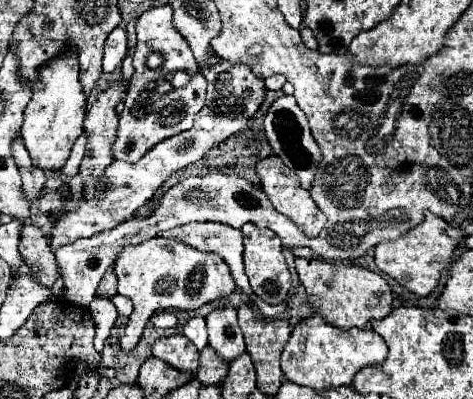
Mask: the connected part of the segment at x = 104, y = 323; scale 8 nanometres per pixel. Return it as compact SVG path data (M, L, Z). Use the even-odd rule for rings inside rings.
M99 297L91 301L89 311L91 311L93 321L95 321L95 327L97 327L95 349L97 349L97 351L103 351L105 339L109 337L109 329L115 325L115 319L117 319L119 313L117 313L115 305L113 305L109 299L99 299Z

